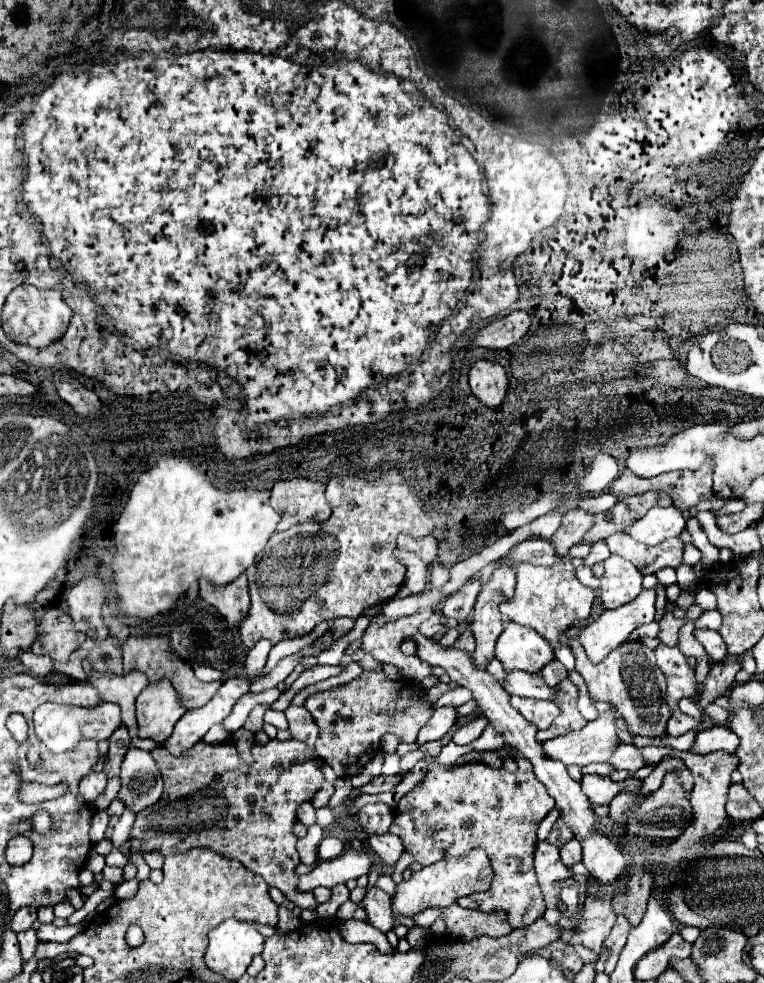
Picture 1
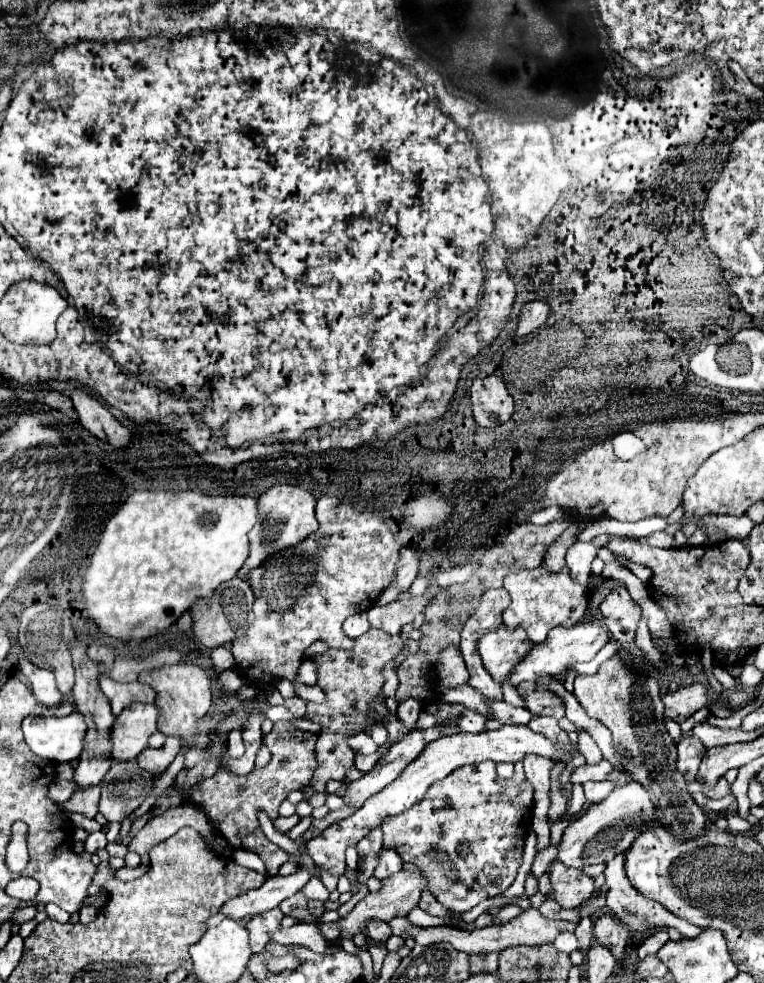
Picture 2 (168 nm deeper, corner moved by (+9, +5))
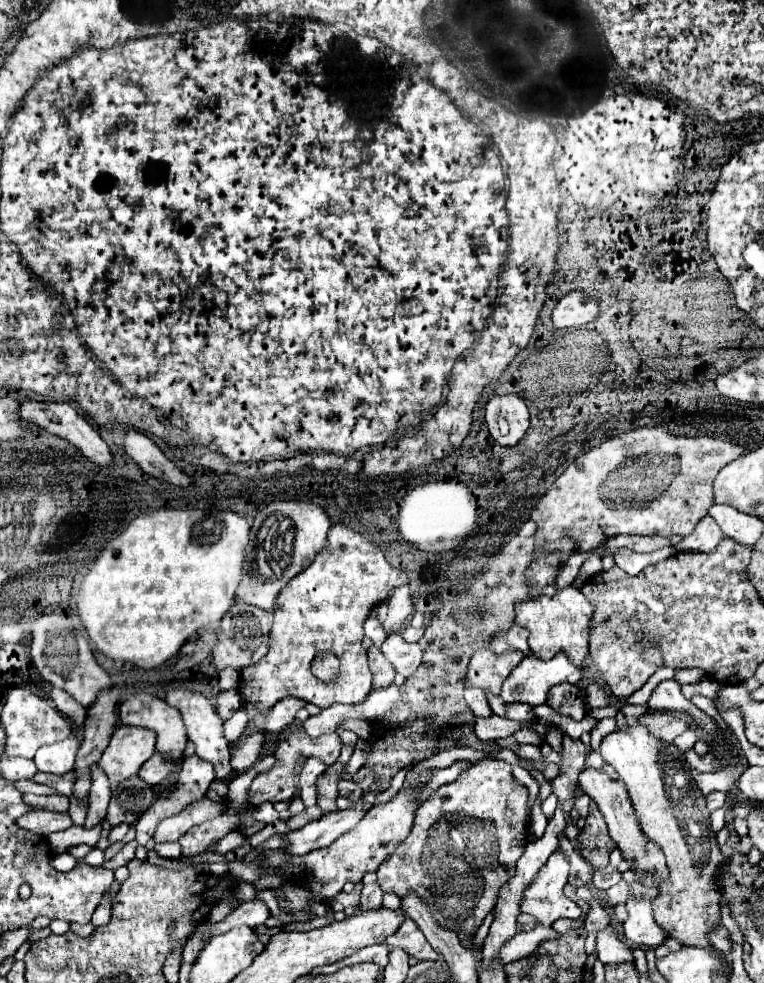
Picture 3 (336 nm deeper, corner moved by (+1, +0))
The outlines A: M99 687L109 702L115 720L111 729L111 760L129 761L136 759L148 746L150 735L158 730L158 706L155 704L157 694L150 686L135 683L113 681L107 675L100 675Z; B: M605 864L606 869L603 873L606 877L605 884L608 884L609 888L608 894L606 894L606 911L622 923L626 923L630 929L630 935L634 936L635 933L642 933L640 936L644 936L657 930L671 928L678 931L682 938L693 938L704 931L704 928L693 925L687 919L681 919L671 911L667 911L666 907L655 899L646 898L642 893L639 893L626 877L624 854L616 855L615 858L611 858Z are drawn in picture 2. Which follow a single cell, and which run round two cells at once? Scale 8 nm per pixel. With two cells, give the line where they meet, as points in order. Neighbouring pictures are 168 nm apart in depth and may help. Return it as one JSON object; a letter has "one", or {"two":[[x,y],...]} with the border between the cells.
{"A":{"two":[[154,704],[150,702],[131,702],[115,716]]},"B":"one"}

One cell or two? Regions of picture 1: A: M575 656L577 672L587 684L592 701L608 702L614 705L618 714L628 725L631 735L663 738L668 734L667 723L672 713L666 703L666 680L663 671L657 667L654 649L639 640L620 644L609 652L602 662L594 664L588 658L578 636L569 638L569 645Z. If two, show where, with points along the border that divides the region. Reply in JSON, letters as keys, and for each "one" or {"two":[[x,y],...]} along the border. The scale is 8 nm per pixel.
{"A":"one"}

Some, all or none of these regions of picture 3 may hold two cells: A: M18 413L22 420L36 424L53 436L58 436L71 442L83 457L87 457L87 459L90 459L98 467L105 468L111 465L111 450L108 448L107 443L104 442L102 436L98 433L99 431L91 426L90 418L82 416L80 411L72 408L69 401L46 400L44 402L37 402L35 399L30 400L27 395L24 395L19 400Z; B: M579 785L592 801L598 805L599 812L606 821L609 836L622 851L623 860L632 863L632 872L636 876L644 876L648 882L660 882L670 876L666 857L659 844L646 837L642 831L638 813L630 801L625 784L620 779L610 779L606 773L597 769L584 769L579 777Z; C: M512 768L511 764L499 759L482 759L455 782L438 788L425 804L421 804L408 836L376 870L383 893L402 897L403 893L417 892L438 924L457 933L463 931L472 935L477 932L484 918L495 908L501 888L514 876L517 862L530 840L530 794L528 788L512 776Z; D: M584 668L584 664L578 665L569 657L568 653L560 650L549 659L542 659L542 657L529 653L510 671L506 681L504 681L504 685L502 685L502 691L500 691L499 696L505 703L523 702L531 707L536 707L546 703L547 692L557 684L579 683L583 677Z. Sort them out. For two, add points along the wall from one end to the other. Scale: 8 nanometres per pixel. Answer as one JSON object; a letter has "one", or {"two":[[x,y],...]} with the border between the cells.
{"A":"one","B":"one","C":"one","D":"one"}

